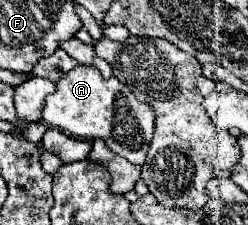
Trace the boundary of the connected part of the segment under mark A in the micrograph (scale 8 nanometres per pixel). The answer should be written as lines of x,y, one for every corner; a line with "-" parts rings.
77,65
57,83
57,91
47,97
41,119
47,127
67,131
83,141
103,139
113,153
137,165
143,165
155,133
153,107
137,101
117,77
103,79
97,69
87,65

